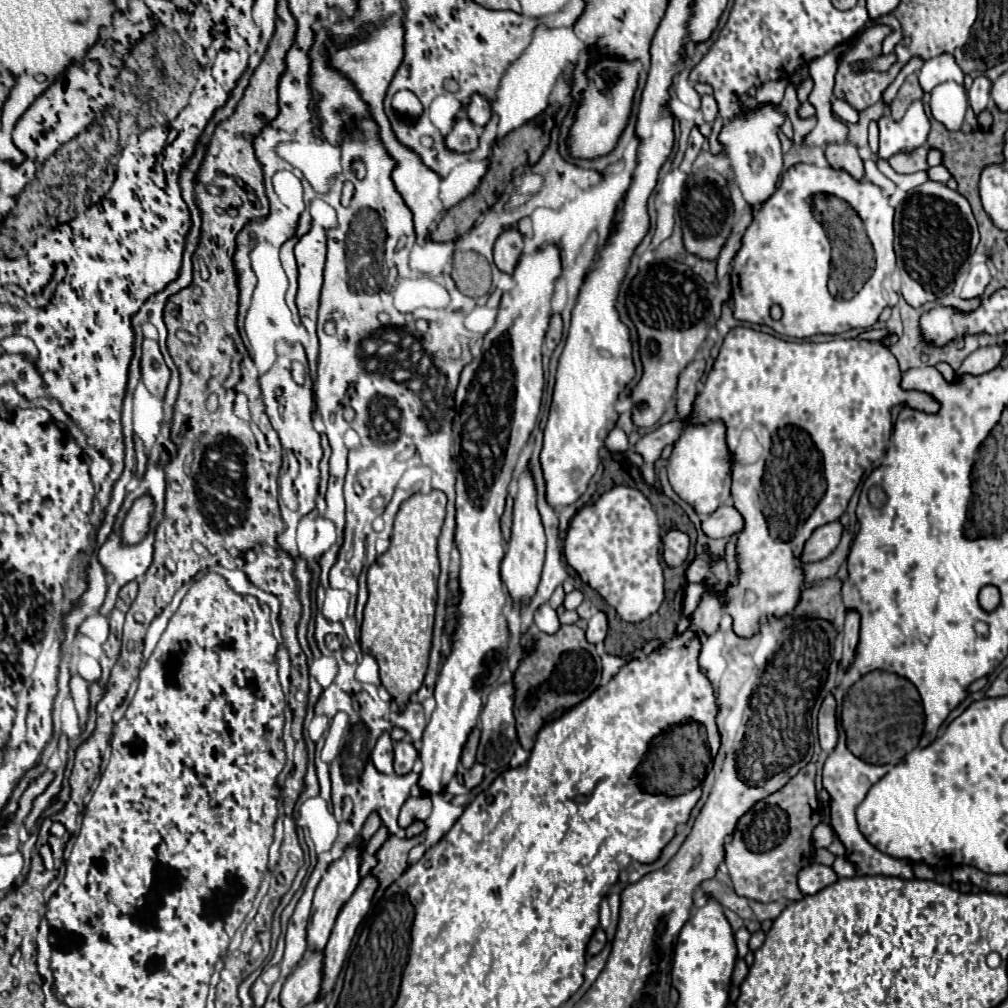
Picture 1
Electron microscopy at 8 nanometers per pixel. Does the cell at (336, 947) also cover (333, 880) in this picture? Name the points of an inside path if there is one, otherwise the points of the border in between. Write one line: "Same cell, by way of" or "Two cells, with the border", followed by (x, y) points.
Two cells, with the border (322, 951), (329, 941), (329, 936), (337, 921), (339, 912), (355, 893), (360, 880)

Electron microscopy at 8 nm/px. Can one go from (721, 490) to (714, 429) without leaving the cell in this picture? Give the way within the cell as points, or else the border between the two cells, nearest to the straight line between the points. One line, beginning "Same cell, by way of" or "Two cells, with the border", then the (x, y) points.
Same cell, by way of (706, 460)

